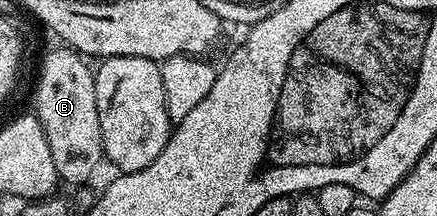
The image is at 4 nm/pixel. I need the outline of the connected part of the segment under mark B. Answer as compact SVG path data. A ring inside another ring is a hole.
M59 46L59 47L60 48L50 49L49 52L45 54L44 61L42 61L40 64L40 77L38 77L36 80L36 109L34 109L34 115L35 115L36 119L39 120L40 125L42 126L42 130L46 134L46 142L50 142L50 155L54 157L54 166L56 167L57 177L59 177L59 179L61 181L63 181L63 183L65 180L65 182L68 184L84 184L87 182L88 179L91 178L92 175L95 174L96 167L99 166L100 160L101 160L101 164L102 164L102 157L104 156L104 147L102 146L102 130L98 126L98 102L96 101L96 95L94 94L94 82L96 81L96 78L95 78L93 69L90 67L89 61L87 59L85 59L85 57L83 55L81 55L81 53L79 53L79 52L77 52L77 51L67 47L67 46Z

